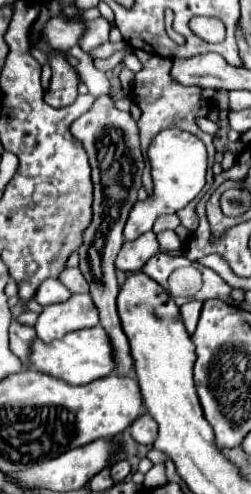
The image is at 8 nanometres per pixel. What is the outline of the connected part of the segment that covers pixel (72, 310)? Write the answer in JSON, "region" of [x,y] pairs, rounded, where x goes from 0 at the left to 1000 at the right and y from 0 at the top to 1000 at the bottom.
{"region":[[[299,593],[275,601],[275,609],[187,617],[147,654],[147,682],[179,694],[251,682],[275,670],[378,662],[394,658],[386,621],[355,593]]]}

